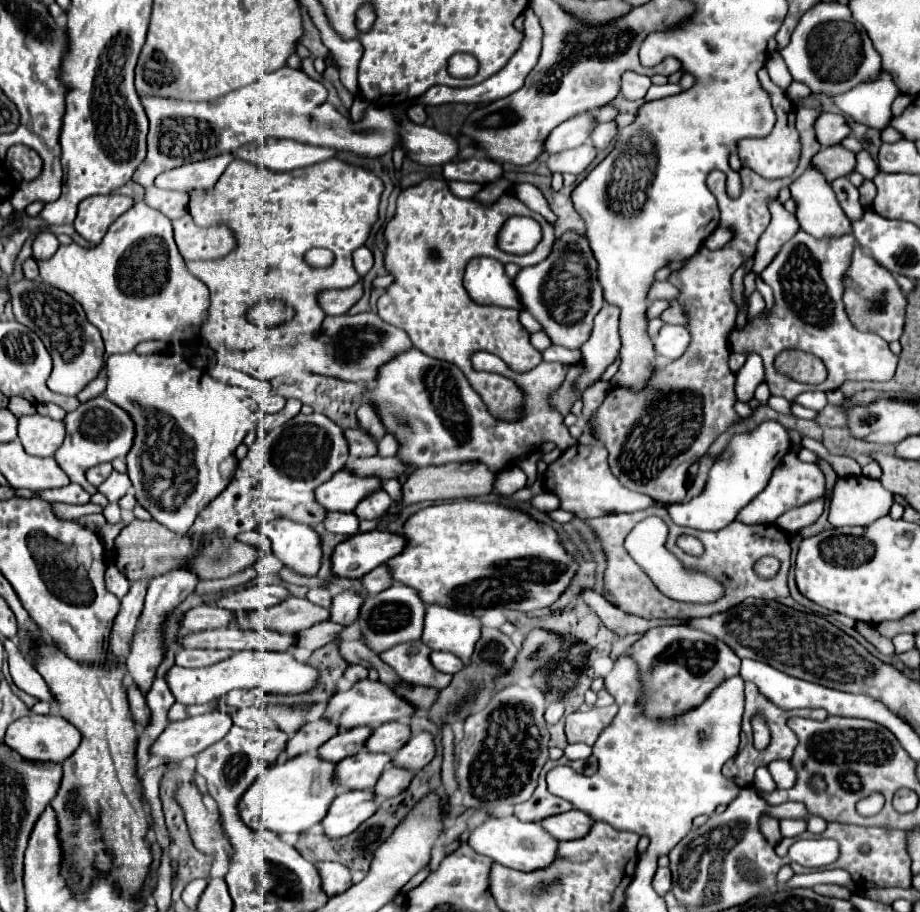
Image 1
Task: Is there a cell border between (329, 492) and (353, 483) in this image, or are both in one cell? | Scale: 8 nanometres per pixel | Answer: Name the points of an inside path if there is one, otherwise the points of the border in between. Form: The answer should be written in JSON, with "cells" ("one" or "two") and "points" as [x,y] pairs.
{"cells":"one","points":[[344,491]]}

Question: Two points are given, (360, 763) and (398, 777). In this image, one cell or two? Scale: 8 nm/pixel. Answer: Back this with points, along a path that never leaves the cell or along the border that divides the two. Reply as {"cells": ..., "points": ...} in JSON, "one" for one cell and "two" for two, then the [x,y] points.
{"cells":"two","points":[[374,789],[374,787],[376,786],[376,781],[379,781],[381,774],[384,772],[384,769],[387,769],[391,765]]}

